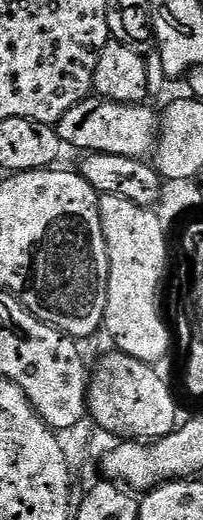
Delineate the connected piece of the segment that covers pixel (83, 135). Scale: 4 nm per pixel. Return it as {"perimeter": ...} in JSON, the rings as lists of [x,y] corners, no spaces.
{"perimeter":[[[90,98],[71,106],[55,125],[62,145],[82,148],[82,153],[123,154],[145,158],[154,151],[159,116],[145,104],[120,104],[104,98]]]}

